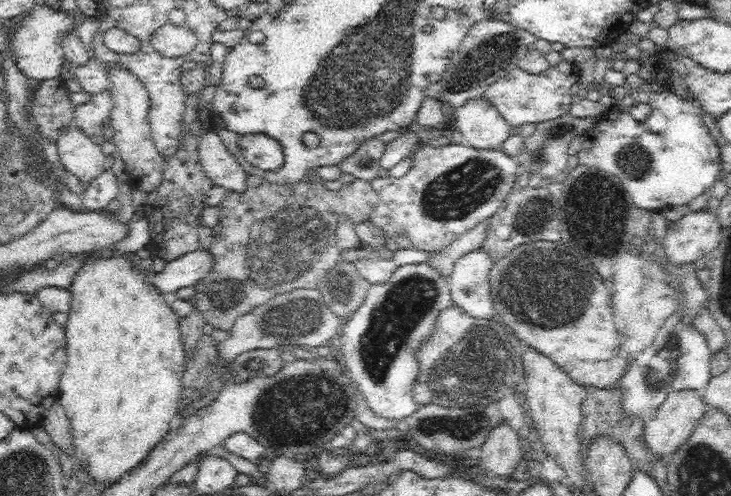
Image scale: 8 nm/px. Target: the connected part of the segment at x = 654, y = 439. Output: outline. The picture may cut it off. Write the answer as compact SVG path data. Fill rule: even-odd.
M684 387L670 392L657 406L653 417L647 419L645 423L644 435L648 445L668 458L670 453L694 430L696 423L704 416L706 405L704 393L696 388Z

